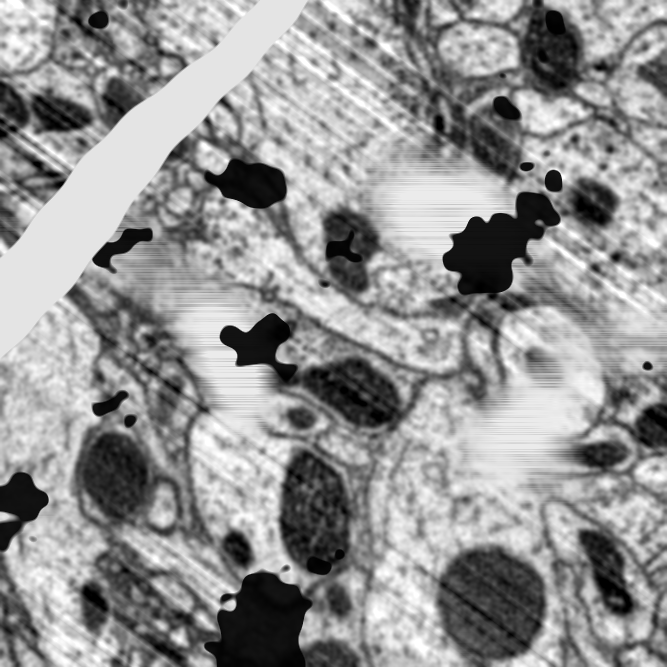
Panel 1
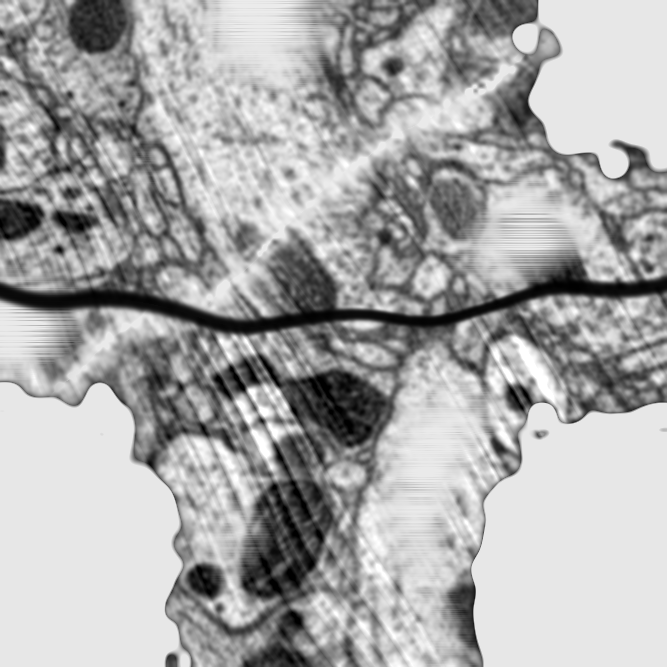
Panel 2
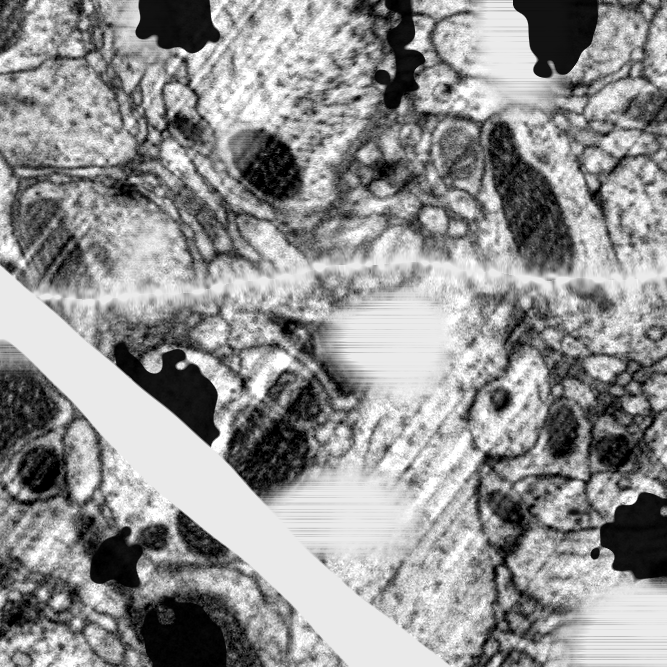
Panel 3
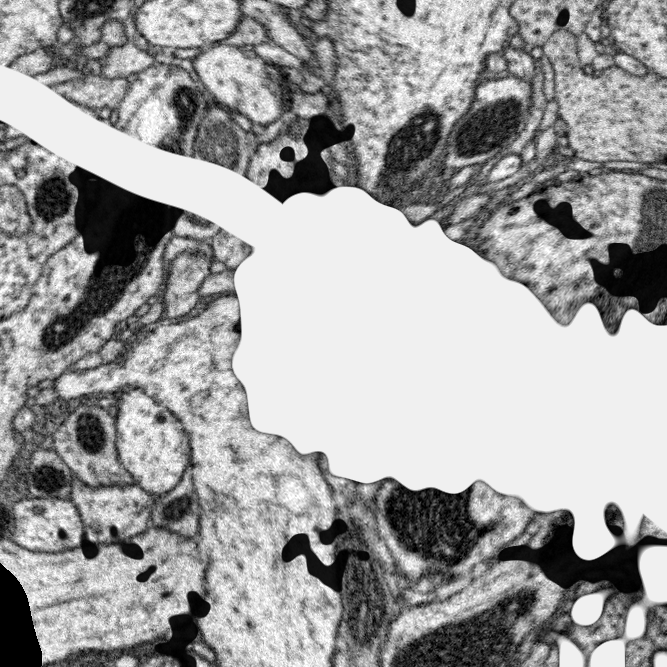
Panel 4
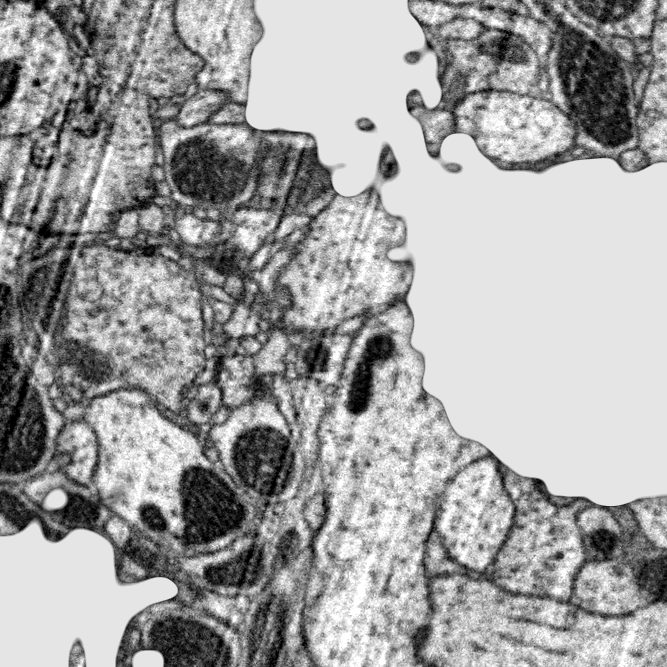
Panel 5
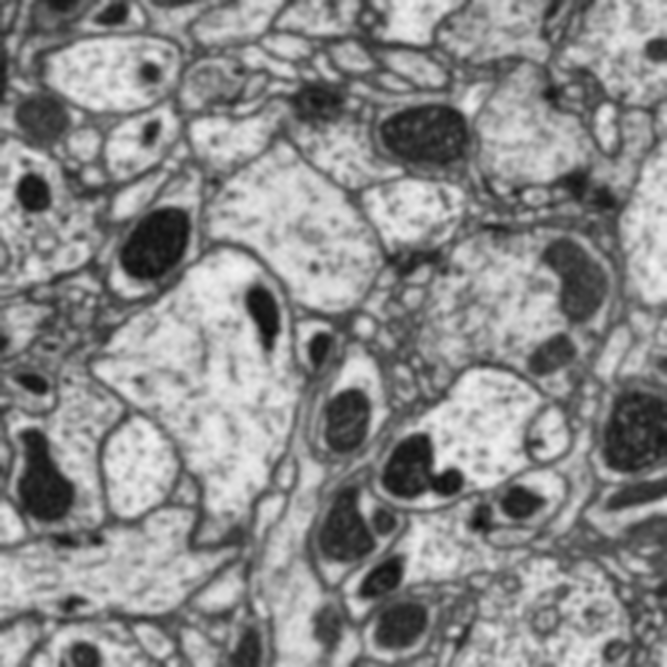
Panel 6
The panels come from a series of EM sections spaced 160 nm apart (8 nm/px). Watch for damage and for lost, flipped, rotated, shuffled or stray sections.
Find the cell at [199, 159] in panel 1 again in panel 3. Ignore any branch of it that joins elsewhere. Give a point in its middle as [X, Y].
[151, 86]

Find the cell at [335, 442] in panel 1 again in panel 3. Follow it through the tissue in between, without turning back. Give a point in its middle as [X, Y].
[337, 439]

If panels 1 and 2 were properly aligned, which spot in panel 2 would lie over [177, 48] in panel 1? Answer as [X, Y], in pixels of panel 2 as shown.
[154, 149]

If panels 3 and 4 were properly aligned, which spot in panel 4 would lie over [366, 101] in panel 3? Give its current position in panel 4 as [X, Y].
[316, 97]

